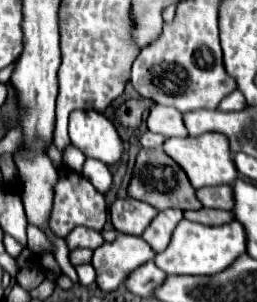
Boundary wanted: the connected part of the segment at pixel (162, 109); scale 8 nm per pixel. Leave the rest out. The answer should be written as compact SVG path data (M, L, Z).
M153 106L149 116L147 116L147 128L151 132L163 134L167 138L171 136L187 136L187 128L183 124L183 116L179 110L171 106Z

